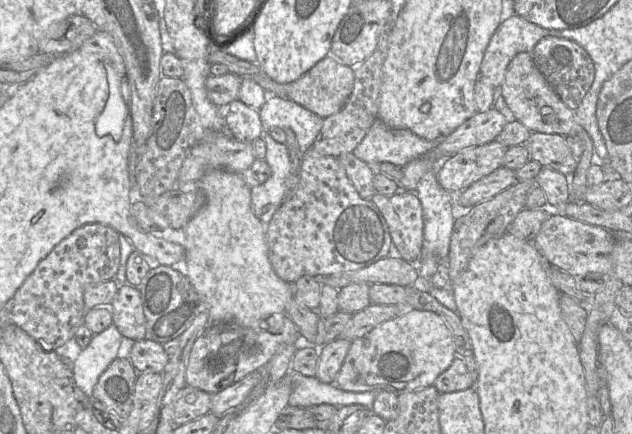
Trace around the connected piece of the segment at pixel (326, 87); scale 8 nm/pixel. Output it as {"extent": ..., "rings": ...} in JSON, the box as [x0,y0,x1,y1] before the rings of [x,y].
{"extent":[252,56,354,119],"rings":[[[326,56],[299,79],[290,83],[277,83],[265,73],[252,76],[252,79],[265,90],[266,100],[272,97],[289,99],[323,119],[343,108],[353,90],[354,78],[354,69],[339,63],[332,56]]]}

